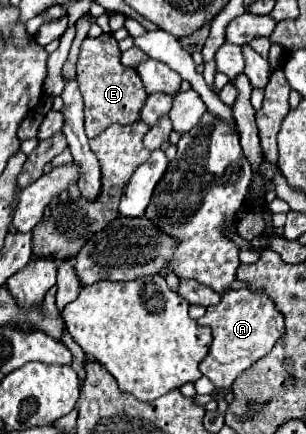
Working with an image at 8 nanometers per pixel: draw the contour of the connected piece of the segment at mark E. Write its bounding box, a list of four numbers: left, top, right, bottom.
[77,35,147,139]

